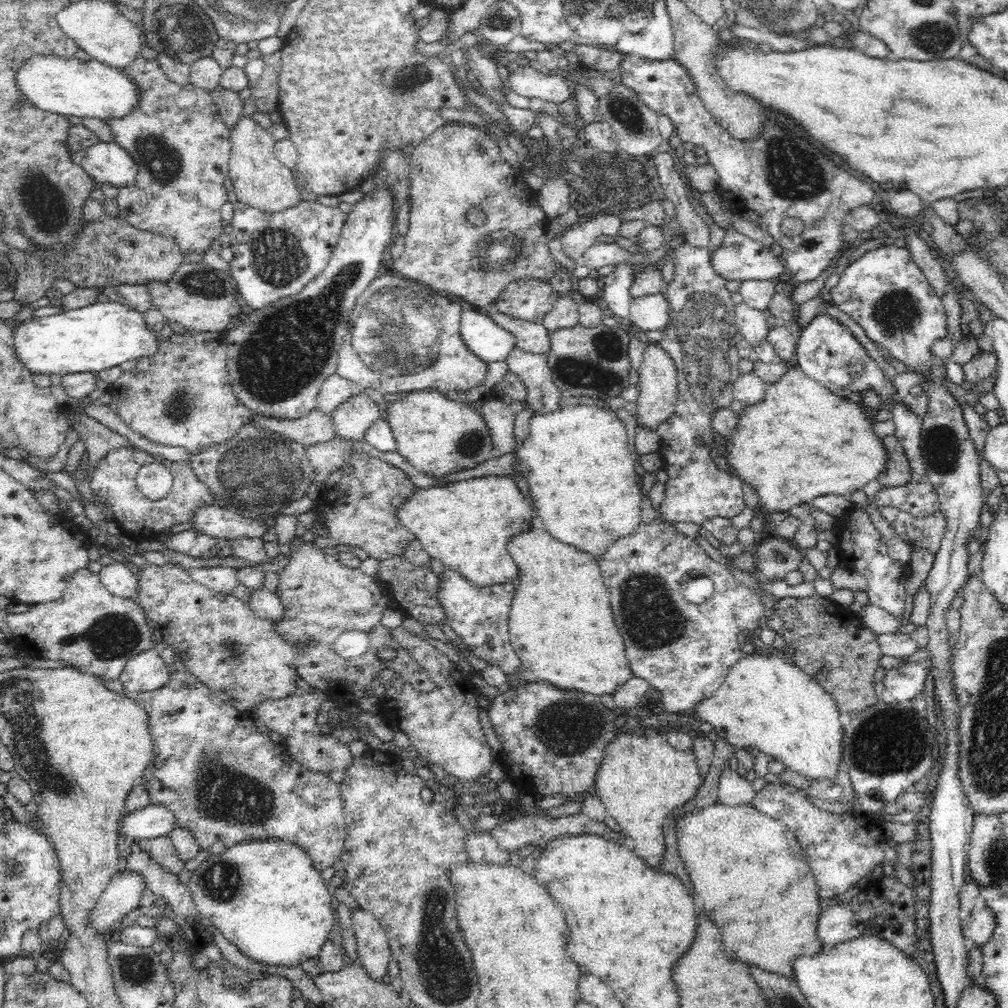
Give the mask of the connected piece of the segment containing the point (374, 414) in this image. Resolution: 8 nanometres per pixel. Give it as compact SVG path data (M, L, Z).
M366 391L348 398L331 413L337 437L363 441L368 428L380 419L380 406Z

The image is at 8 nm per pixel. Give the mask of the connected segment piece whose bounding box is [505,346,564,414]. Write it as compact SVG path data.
M514 346L515 350L506 358L508 372L516 374L526 385L525 401L536 412L548 414L563 408L560 398L564 394L552 381L551 369L546 355L534 355Z

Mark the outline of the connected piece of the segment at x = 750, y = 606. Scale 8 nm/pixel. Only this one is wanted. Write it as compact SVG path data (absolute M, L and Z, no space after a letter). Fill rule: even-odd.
M644 496L638 528L630 536L616 538L598 561L632 673L648 680L650 686L662 693L662 703L668 714L682 714L710 698L724 682L732 664L744 656L736 637L740 631L755 633L754 630L760 628L758 620L766 618L766 601L764 596L738 582L729 568L709 557L695 539L676 531L674 525L659 515L648 496ZM703 577L712 580L715 591L704 604L688 602L683 595L685 585L694 578Z

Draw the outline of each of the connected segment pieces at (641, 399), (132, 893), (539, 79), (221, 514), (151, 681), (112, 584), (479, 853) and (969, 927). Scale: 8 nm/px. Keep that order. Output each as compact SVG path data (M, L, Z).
M649 344L640 366L640 378L636 387L639 390L637 414L638 428L657 430L667 418L672 416L677 400L677 370L672 358L658 344Z
M122 871L110 879L96 907L92 908L89 924L104 933L116 922L140 907L146 877L139 872Z
M530 65L514 69L509 73L510 90L525 98L563 103L573 97L573 85L564 73L546 75Z
M218 504L198 508L191 523L197 531L229 541L242 536L262 539L264 534L272 531L262 520L245 517Z
M154 648L127 660L119 680L124 693L133 698L138 692L158 690L168 684L171 672Z
M113 560L112 564L108 564L100 570L99 579L108 592L115 597L136 600L139 580L132 567Z
M468 831L469 836L465 841L465 848L468 851L468 856L480 864L487 862L488 864L501 864L508 866L510 860L508 851L502 850L496 840L491 836L490 831L484 831L477 835Z
M980 906L962 920L962 935L981 948L992 938L996 928L996 914L990 906Z

